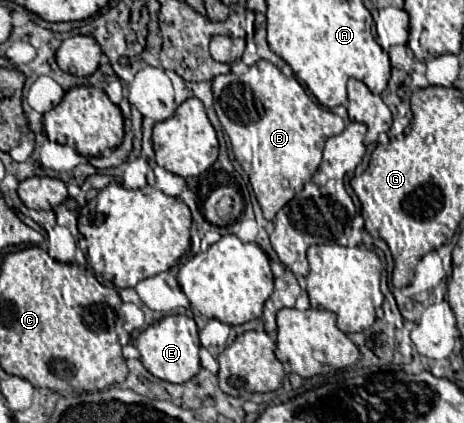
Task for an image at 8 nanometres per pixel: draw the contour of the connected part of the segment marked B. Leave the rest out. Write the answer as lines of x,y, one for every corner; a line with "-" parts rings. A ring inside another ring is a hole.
257,60
241,76
233,72
215,76
213,96
219,122
231,138
237,162
249,176
263,216
273,220
319,168
325,140
339,134
345,122
315,104
295,78
287,78
267,60

